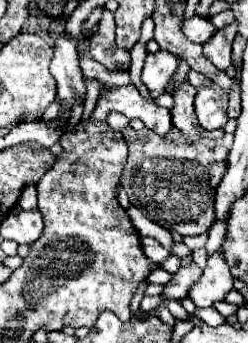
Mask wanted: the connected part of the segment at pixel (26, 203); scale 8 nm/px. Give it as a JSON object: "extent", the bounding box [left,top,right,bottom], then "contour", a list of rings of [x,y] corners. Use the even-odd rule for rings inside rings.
{"extent":[19,185,37,211],"contour":[[[35,185],[25,187],[25,191],[23,191],[21,197],[19,197],[19,207],[25,209],[25,211],[37,207],[37,191],[35,191]]]}

